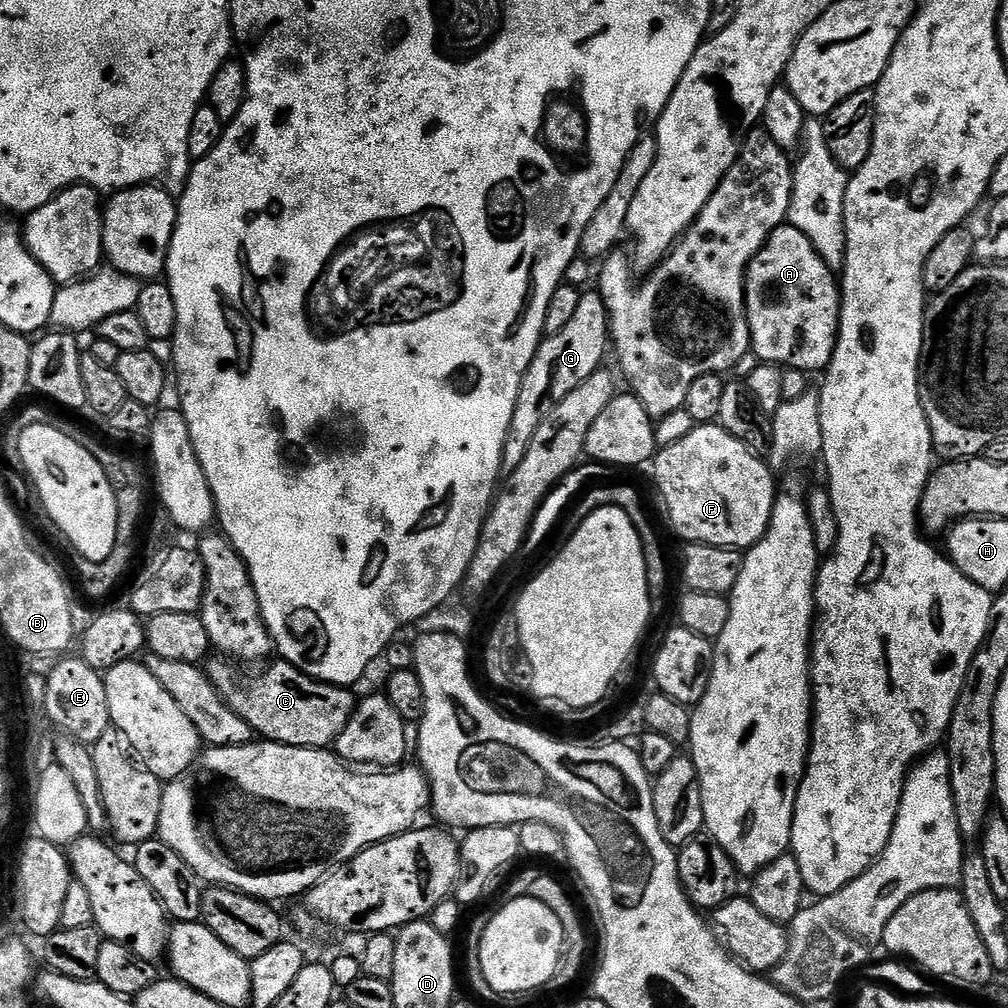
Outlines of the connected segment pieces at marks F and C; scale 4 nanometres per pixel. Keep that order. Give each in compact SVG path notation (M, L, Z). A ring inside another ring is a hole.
M719 423L697 424L686 438L682 438L682 442L660 448L650 468L656 471L656 488L668 507L668 520L684 542L747 550L767 534L778 495L777 477L757 453L738 442L738 438L731 436Z
M216 659L220 660L207 661L208 680L218 690L225 706L241 716L253 733L260 735L261 732L265 741L299 748L327 749L335 745L356 711L357 697L352 697L347 687L313 680L292 664L269 663L269 668L259 676L256 672L247 672L244 669L247 667L237 666L227 659Z

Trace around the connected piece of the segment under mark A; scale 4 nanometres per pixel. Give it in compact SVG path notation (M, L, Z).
M786 222L782 227L776 228L774 234L770 234L762 250L758 250L744 272L744 306L750 326L751 351L758 354L761 362L777 366L791 365L793 369L807 374L820 374L827 369L836 349L836 336L840 333L842 303L837 277L835 280L832 276L835 276L833 269L822 262L810 238L806 238L802 230Z

